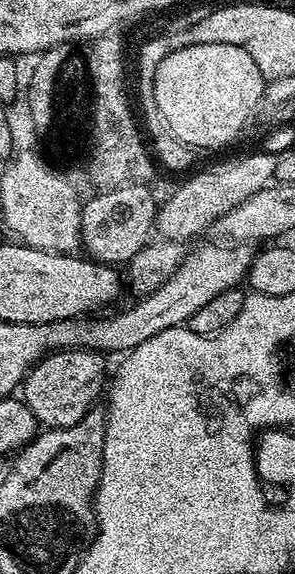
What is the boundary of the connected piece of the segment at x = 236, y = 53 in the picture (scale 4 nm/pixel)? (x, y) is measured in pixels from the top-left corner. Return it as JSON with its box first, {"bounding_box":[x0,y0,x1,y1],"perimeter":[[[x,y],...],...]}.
{"bounding_box":[155,42,265,150],"perimeter":[[[205,42],[197,46],[185,46],[181,50],[173,50],[161,63],[157,64],[155,94],[160,118],[168,123],[168,130],[174,139],[202,150],[219,148],[227,144],[255,115],[259,99],[263,93],[265,77],[245,54],[241,46],[229,46],[225,42]]]}

